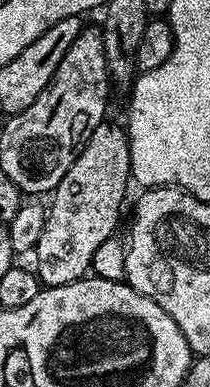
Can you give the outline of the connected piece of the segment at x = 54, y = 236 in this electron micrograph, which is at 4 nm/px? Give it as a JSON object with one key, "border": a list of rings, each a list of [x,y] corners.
{"border":[[[112,120],[100,122],[75,164],[67,168],[67,176],[51,192],[53,203],[48,203],[43,232],[35,249],[35,273],[42,287],[71,284],[90,273],[95,248],[118,233],[117,221],[128,186],[131,186],[131,156],[126,127],[116,126]]]}

